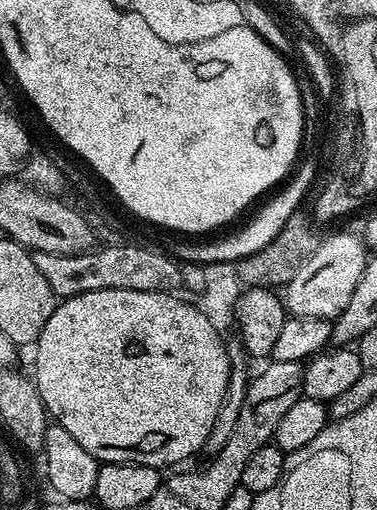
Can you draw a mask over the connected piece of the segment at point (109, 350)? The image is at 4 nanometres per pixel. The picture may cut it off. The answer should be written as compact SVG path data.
M92 290L88 294L80 294L79 296L65 297L55 307L52 318L48 318L48 322L44 322L44 330L38 335L34 352L34 372L32 371L32 379L34 387L37 388L40 398L44 402L47 413L52 417L53 423L59 424L64 430L68 430L68 434L72 434L72 438L76 438L76 442L80 442L80 446L84 446L84 450L88 450L88 454L92 454L104 464L147 464L159 470L166 470L169 464L178 464L181 460L189 458L193 452L202 452L206 447L206 439L212 430L212 422L216 422L216 414L222 405L222 399L226 393L228 386L228 378L230 377L230 354L228 351L227 341L224 340L223 333L218 332L213 328L212 323L208 322L204 315L195 308L195 305L190 300L181 300L181 295L171 294L168 292L145 292L144 290Z

